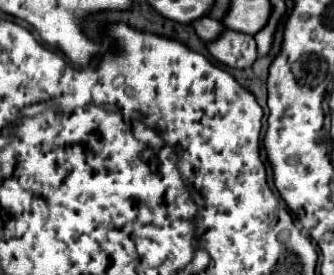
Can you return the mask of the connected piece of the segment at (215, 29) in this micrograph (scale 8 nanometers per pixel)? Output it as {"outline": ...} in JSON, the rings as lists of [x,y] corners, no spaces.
{"outline":[[[199,17],[197,21],[191,21],[191,27],[195,29],[195,33],[201,41],[211,41],[225,29],[219,21],[209,19],[209,17]]]}

